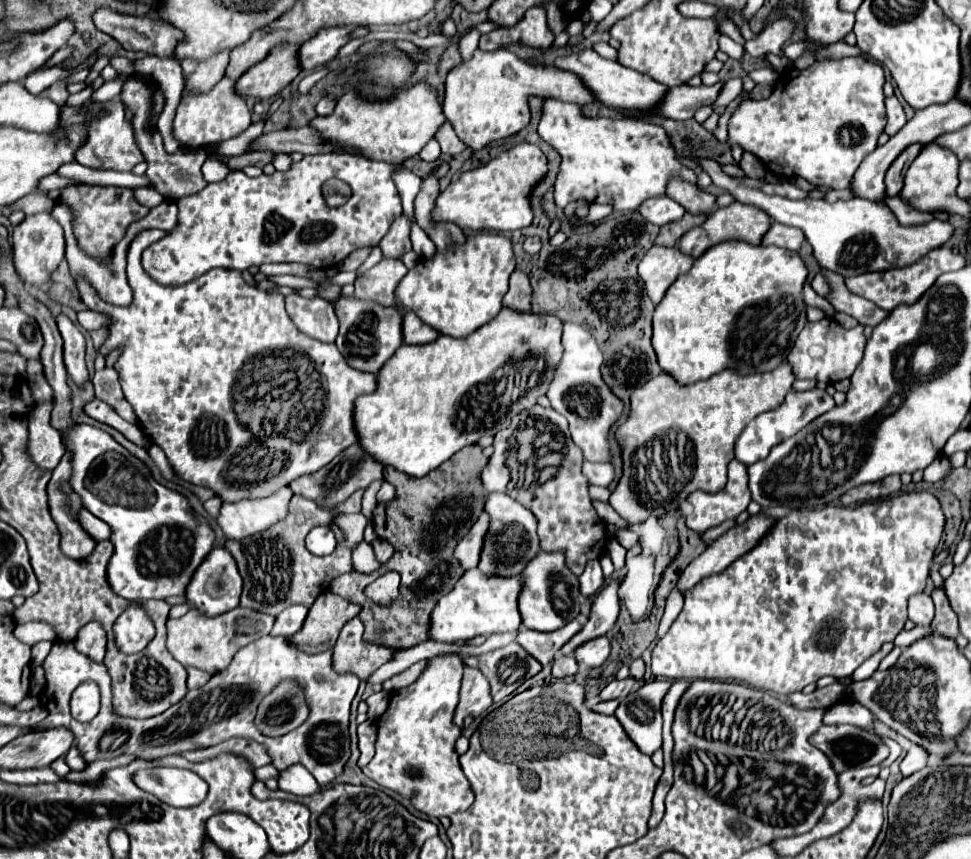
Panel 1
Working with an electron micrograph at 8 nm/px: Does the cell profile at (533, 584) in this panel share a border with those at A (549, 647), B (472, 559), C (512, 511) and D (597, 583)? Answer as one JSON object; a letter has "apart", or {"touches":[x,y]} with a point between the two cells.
{"A":{"touches":[548,632]},"B":"apart","C":{"touches":[530,561]},"D":{"touches":[578,587]}}

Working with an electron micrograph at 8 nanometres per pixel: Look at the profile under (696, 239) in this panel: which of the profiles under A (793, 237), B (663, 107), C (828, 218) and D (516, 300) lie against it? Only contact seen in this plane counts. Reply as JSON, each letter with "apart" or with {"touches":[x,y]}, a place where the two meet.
{"A":{"touches":[766,232]},"B":"apart","C":{"touches":[757,206]},"D":"apart"}

